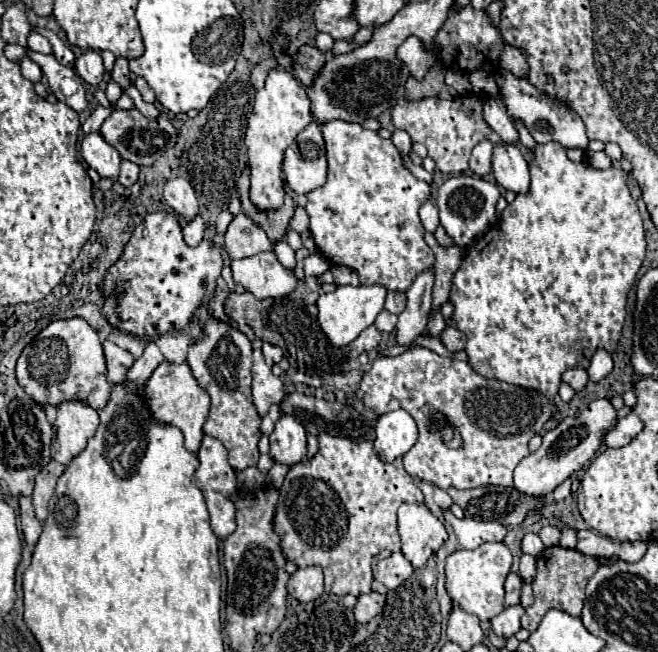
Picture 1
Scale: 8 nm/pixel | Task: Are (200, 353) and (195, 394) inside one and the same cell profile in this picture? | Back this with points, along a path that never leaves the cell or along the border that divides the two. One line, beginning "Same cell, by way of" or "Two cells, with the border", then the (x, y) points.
Two cells, with the border (187, 361), (192, 369), (194, 378), (198, 380), (198, 384), (208, 392), (211, 398), (208, 419), (203, 427), (205, 435)

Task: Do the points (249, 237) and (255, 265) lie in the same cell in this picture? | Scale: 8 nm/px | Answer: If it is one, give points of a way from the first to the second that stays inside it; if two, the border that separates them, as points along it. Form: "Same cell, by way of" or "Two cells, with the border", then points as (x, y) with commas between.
Two cells, with the border (232, 259), (243, 260), (244, 258), (250, 258), (250, 256), (255, 256), (260, 252), (273, 251)

